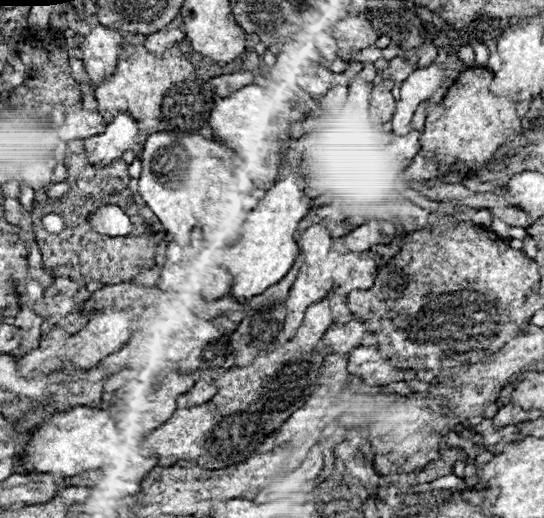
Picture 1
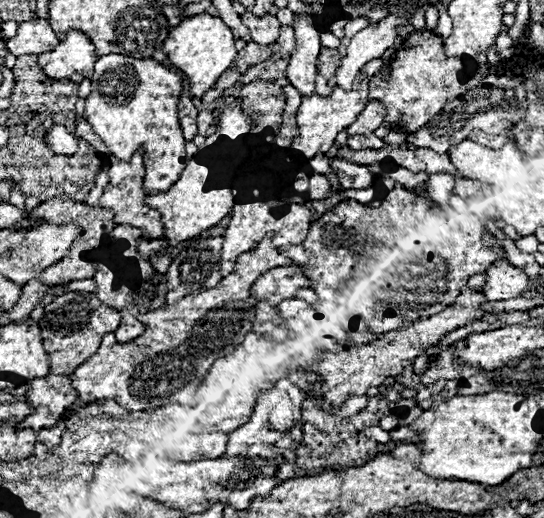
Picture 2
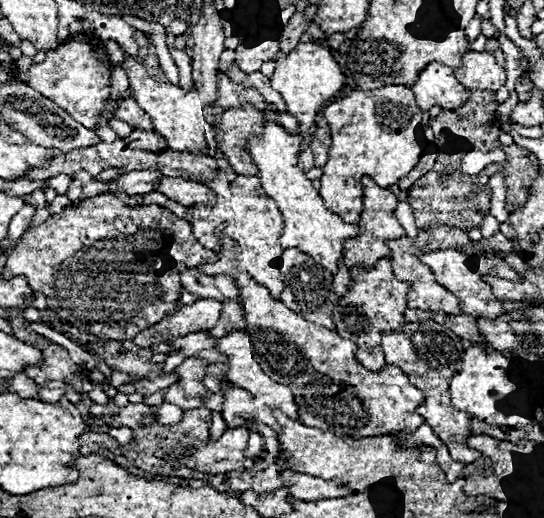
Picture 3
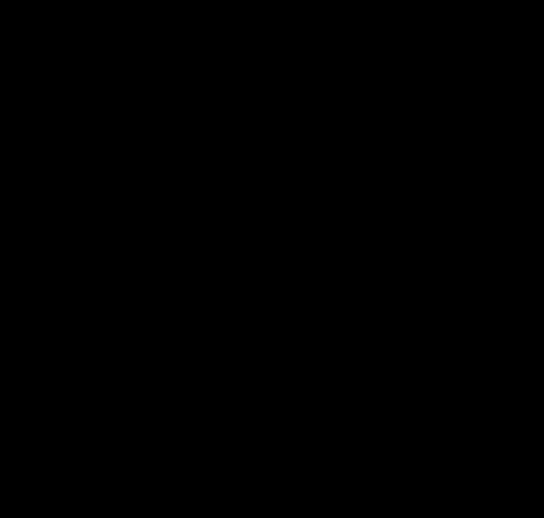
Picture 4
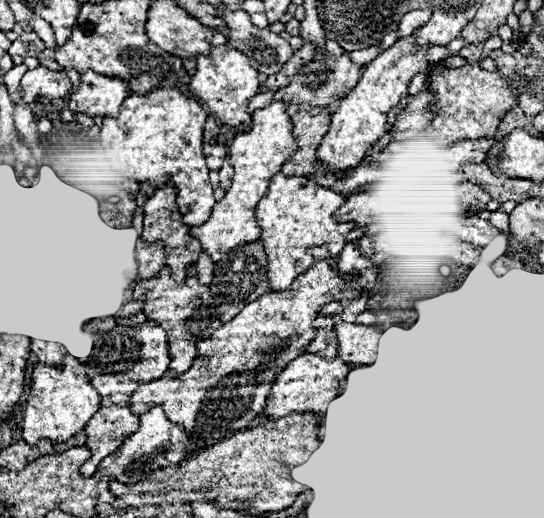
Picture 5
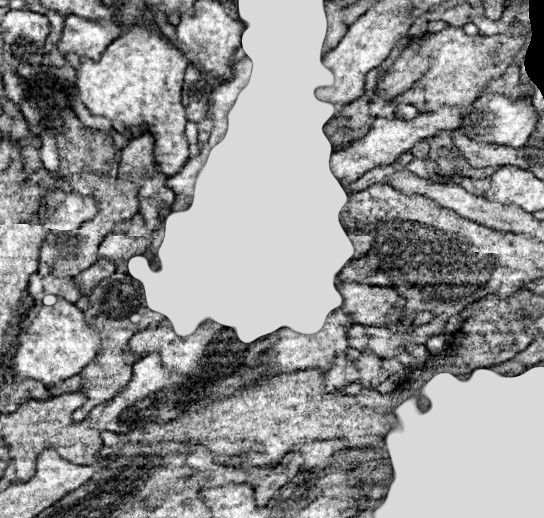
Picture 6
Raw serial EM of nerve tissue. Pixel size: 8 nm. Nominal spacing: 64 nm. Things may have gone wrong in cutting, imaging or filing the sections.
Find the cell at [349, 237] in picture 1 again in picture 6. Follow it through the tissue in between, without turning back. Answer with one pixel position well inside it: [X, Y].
[388, 139]

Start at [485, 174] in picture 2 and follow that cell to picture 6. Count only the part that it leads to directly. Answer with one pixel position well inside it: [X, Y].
[493, 118]

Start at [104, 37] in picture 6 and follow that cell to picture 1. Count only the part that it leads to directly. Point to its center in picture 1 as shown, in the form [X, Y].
[120, 135]

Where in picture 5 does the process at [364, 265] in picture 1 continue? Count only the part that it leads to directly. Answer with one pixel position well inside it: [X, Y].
[297, 213]

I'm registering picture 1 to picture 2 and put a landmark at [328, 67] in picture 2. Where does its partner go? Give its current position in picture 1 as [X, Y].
[383, 111]

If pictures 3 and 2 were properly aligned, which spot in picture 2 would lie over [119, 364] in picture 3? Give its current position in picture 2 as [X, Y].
[393, 354]

